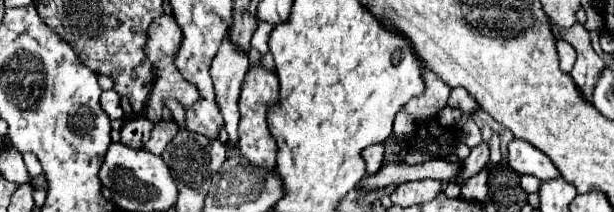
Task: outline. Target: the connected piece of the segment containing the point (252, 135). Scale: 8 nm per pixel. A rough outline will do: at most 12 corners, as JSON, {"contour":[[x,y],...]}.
{"contour":[[249,65],[239,97],[239,153],[275,169],[277,145],[267,109],[277,77]]}

